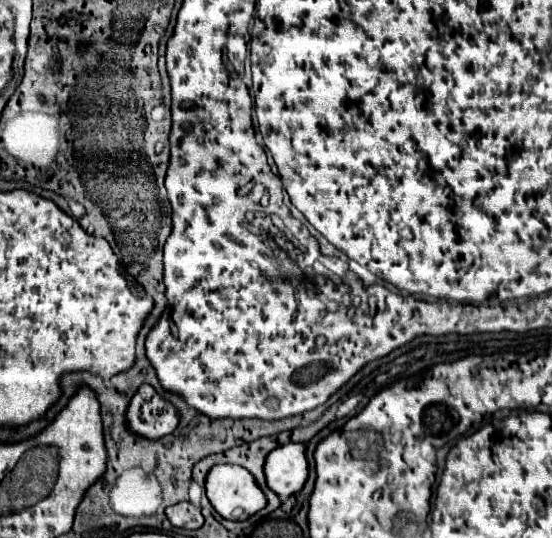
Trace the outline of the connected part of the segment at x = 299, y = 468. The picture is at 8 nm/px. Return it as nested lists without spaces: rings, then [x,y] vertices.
[[[286,443],[266,457],[266,481],[280,499],[298,493],[308,479],[306,447],[302,443]]]

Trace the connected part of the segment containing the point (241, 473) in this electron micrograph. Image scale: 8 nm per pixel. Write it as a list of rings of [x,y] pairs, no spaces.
[[[214,465],[206,477],[212,507],[232,521],[244,521],[266,507],[266,497],[254,475],[240,465]]]

